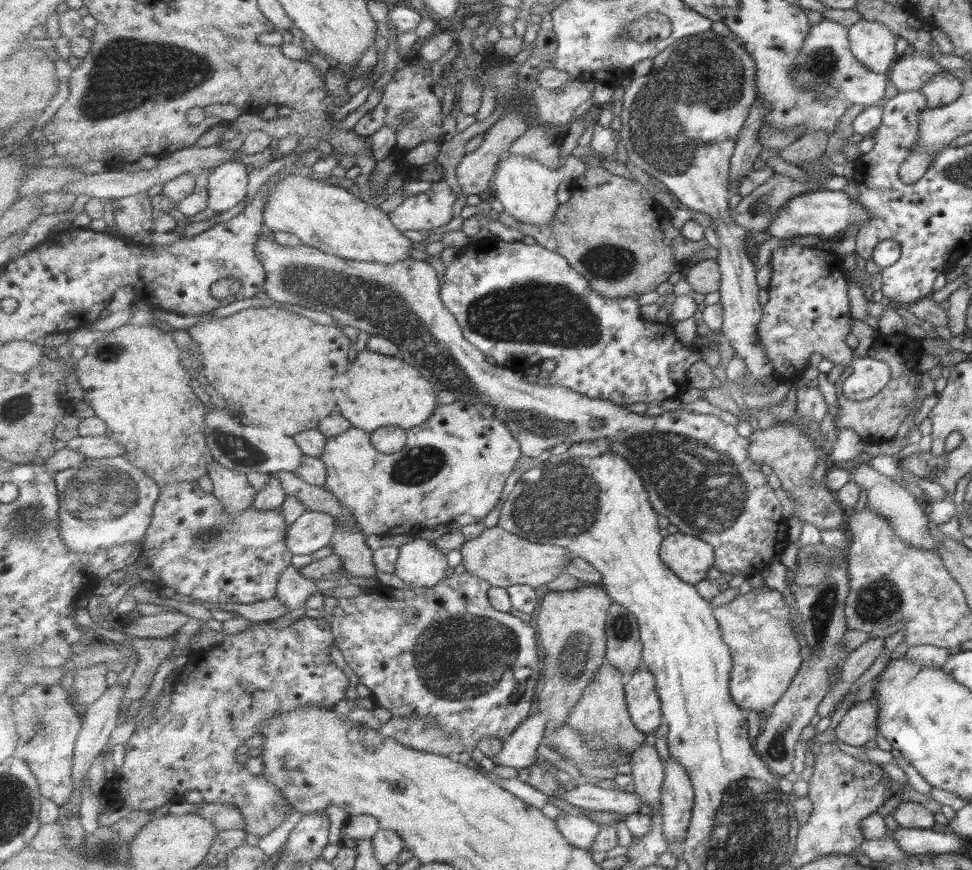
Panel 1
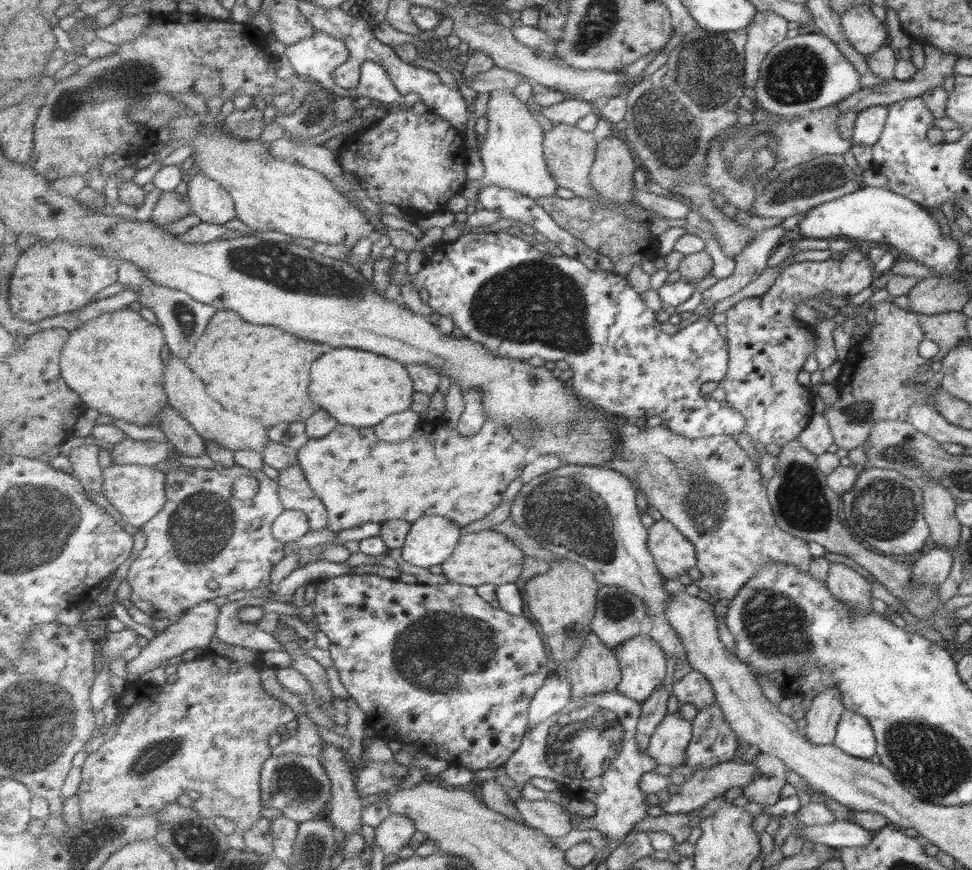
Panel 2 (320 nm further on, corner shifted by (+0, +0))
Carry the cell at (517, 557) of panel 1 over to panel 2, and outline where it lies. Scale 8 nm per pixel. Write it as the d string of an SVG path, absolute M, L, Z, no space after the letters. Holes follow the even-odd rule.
M491 529L463 534L455 552L442 565L442 574L451 582L469 586L496 584L497 586L513 583L524 572L523 564L527 555L507 536Z

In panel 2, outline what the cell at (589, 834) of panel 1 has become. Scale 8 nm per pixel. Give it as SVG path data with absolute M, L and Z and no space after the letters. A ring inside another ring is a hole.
M519 797L514 800L523 821L549 837L557 838L569 834L576 826L573 825L573 816L567 808L555 802L542 800L527 800Z

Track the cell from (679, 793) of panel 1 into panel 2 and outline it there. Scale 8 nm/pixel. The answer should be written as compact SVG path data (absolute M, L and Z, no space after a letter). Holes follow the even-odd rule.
M681 713L668 714L657 727L648 755L657 759L659 765L669 765L670 768L685 766L686 748L693 736L692 721L687 721Z

